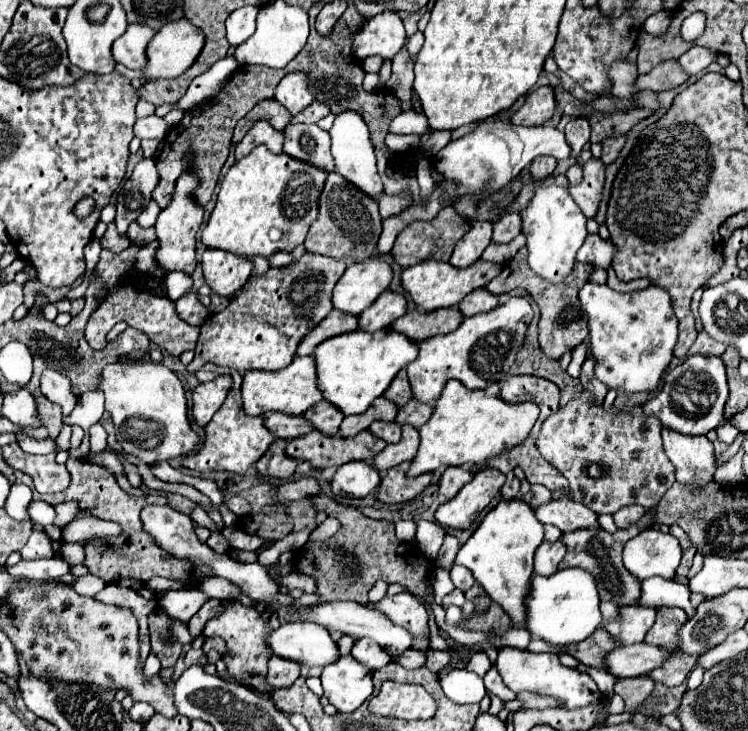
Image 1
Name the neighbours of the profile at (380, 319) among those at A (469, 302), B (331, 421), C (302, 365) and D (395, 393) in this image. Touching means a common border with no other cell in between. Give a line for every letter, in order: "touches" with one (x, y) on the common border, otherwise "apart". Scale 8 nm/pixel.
A: apart
B: apart
C: apart
D: apart

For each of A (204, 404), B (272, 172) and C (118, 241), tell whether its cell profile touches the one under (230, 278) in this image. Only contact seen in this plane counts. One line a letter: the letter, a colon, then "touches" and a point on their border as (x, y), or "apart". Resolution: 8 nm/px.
A: apart
B: touches (230, 253)
C: apart

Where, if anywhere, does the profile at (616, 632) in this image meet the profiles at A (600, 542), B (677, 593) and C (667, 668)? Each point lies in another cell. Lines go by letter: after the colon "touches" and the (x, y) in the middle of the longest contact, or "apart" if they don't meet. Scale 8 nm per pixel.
A: touches (628, 605)
B: touches (647, 606)
C: apart

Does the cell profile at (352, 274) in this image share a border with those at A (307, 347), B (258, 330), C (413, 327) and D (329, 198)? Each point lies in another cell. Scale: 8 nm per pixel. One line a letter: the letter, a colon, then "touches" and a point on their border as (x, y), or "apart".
A: touches (344, 312)
B: touches (334, 287)
C: apart
D: touches (362, 261)

